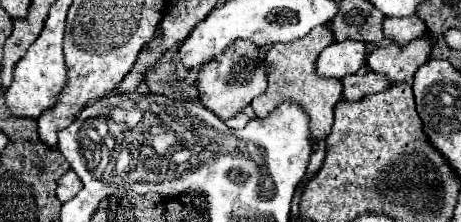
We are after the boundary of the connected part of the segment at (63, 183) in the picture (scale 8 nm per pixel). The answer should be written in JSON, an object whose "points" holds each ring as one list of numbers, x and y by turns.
{"points":[[69,169,57,183,57,199,61,203,73,199,77,195,77,191,81,191,81,181,77,179,77,173,73,169]]}

